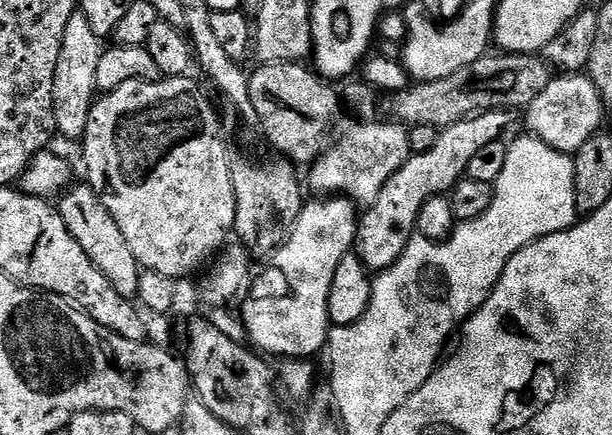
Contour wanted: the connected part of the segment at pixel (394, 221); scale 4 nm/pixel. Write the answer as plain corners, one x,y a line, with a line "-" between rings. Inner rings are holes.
485,111
451,127
443,127
438,131
432,149
411,154
406,164
392,173
392,177
388,177
376,201
361,212
358,220
356,254
363,267
374,273
381,273
398,260
408,241
416,234
420,209
424,209
424,205
432,197
446,195
464,178
468,161
472,161
472,156
483,145
492,145
492,141
505,136
505,131
510,127
510,118
512,115
509,111

